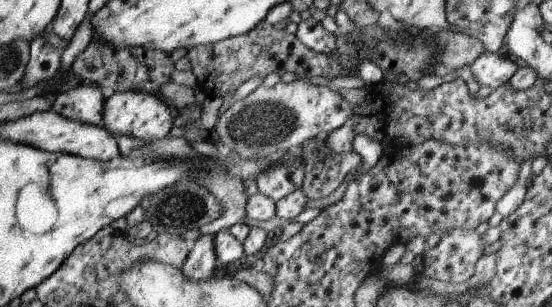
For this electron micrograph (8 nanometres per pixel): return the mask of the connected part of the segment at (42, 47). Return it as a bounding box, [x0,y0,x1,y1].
[21,34,60,89]

